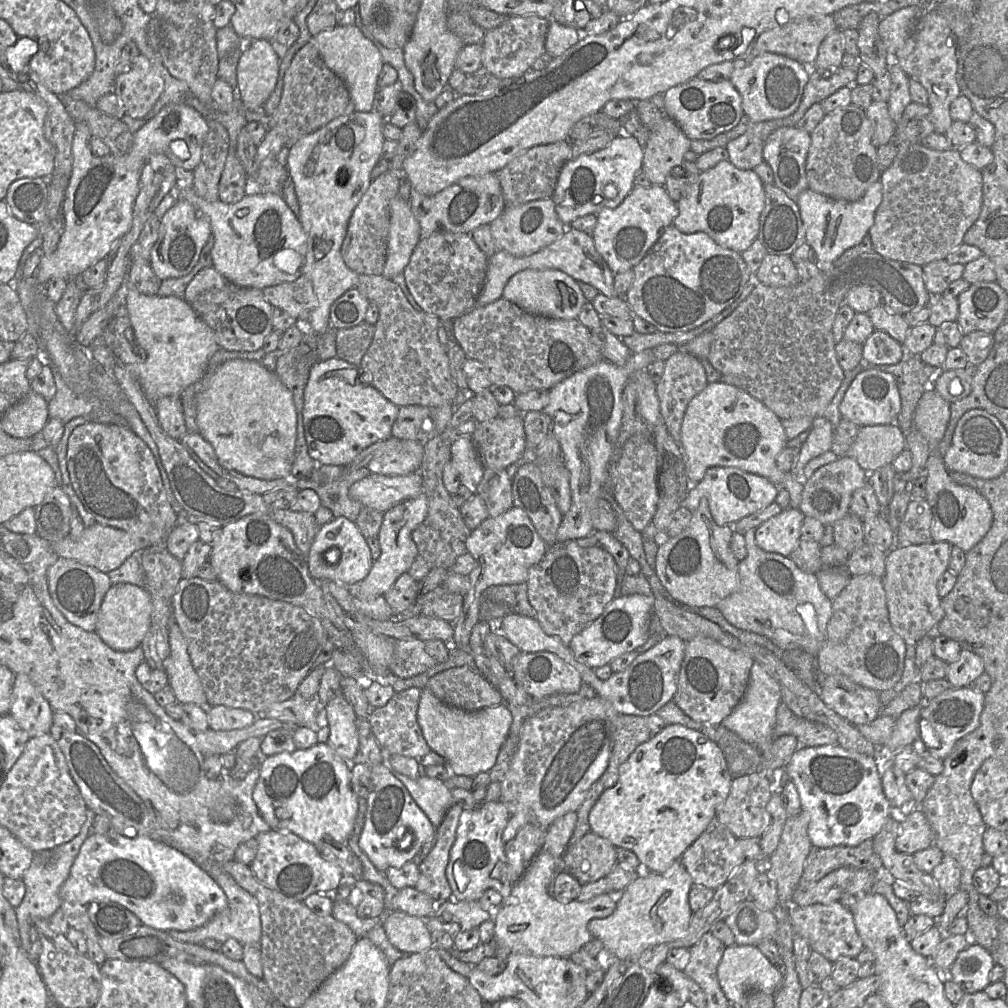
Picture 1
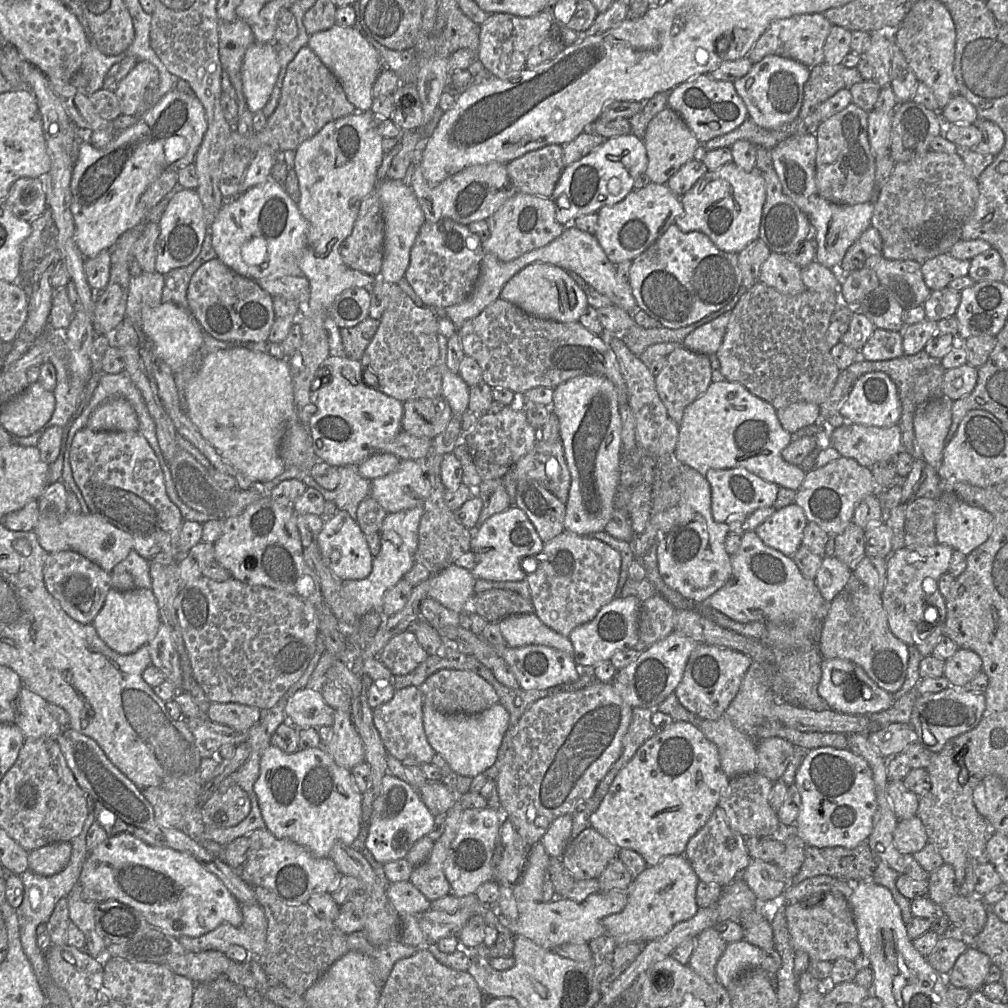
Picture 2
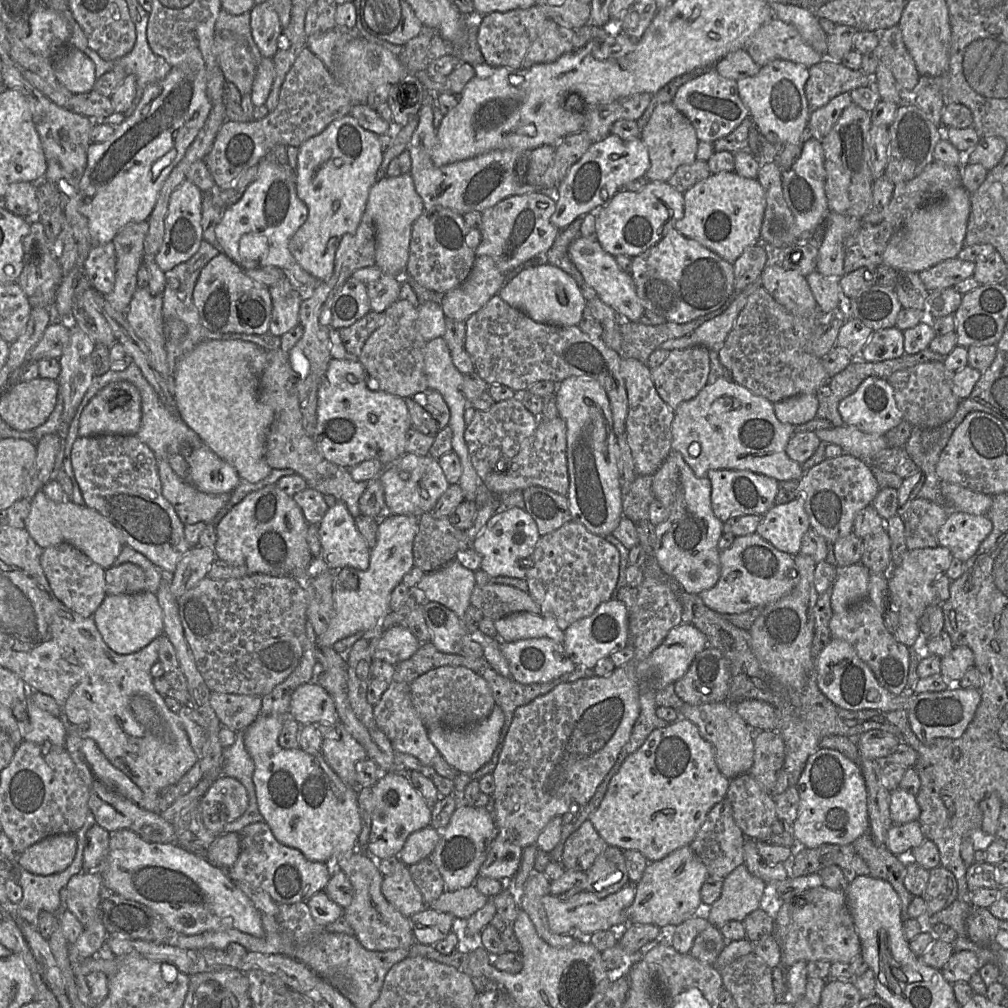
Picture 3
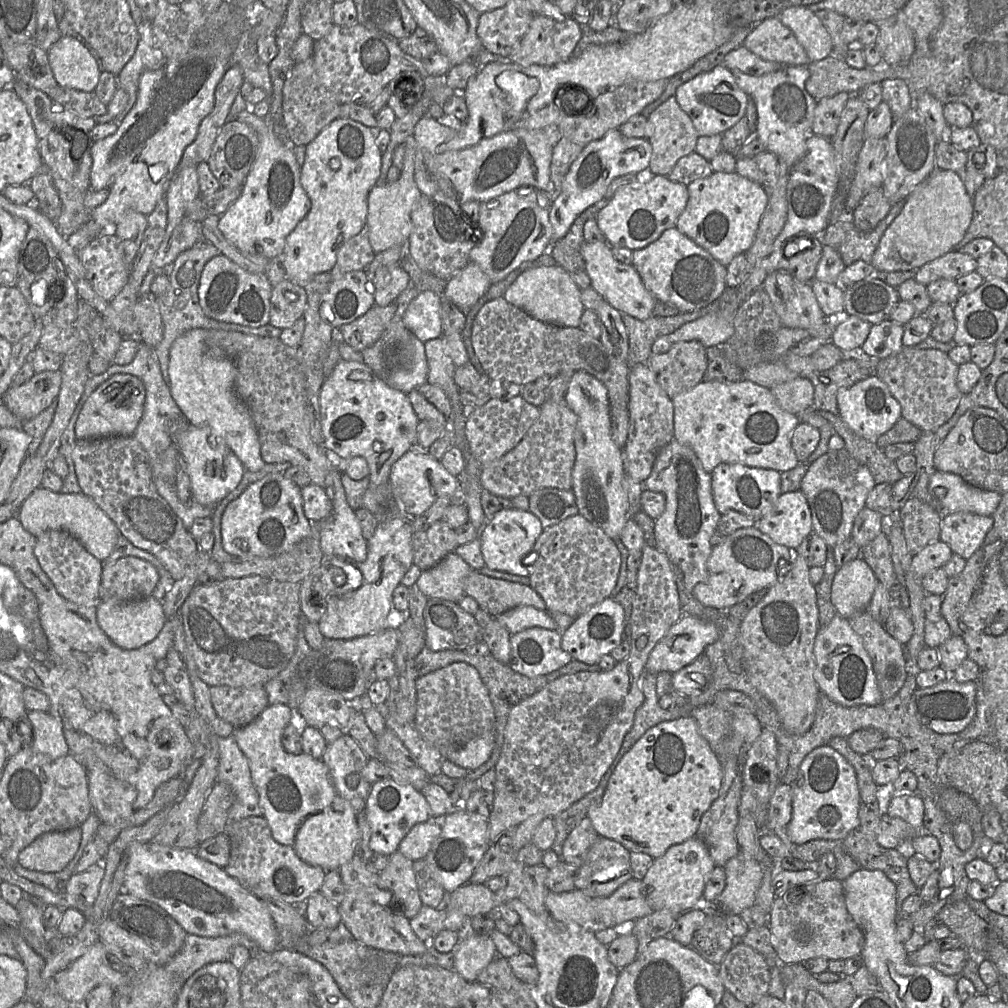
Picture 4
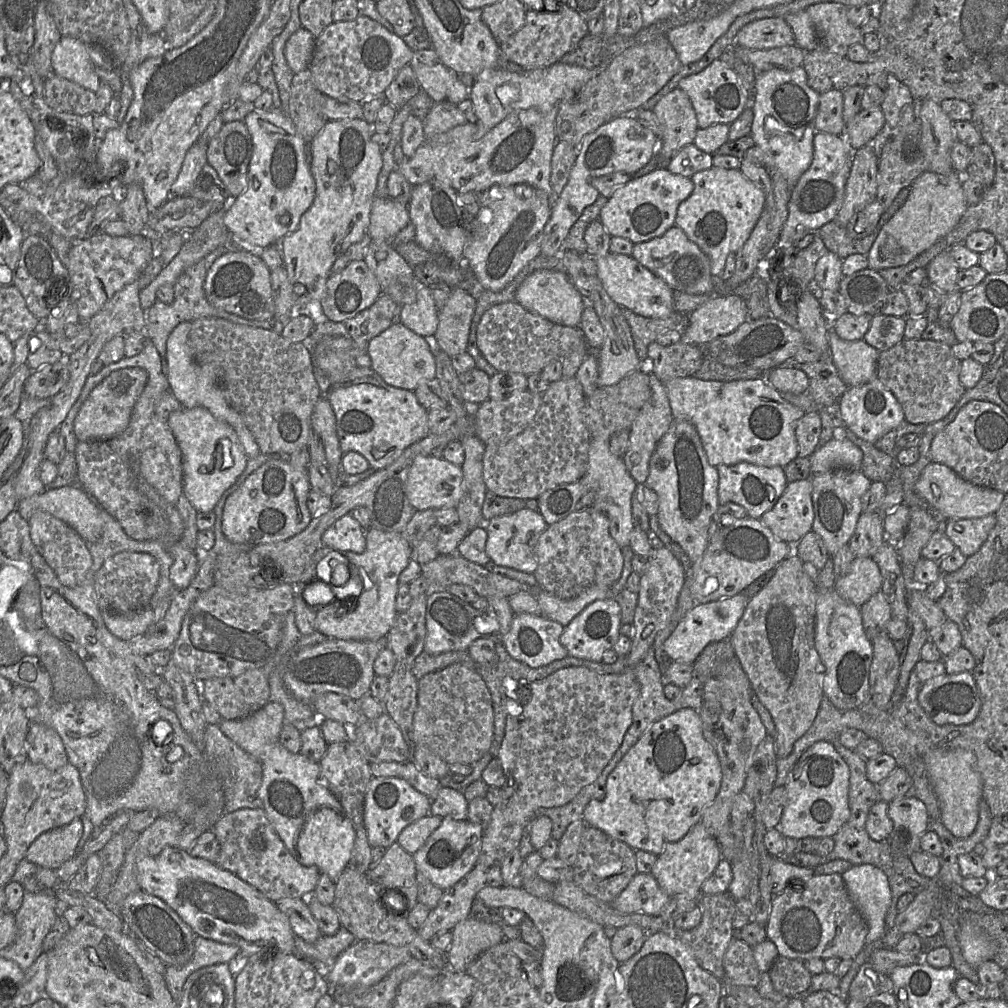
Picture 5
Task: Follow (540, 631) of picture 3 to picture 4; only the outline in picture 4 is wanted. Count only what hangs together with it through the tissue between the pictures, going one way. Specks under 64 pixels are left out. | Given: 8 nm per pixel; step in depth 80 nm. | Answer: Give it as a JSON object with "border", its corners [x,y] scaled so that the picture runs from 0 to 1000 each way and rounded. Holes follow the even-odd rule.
{"border":[[[528,601],[512,602],[489,613],[492,613],[507,630],[531,622],[556,625],[547,609],[542,605],[535,605]]]}

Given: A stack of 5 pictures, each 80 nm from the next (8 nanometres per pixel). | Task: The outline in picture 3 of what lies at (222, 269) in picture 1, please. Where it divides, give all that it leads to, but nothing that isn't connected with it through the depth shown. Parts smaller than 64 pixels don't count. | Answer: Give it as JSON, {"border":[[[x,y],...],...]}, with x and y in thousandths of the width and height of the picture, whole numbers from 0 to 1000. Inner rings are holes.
{"border":[[[262,156],[255,163],[253,179],[241,194],[225,205],[213,225],[219,250],[240,267],[273,264],[280,267],[291,285],[313,286],[316,278],[301,268],[287,248],[287,239],[306,216],[306,206],[295,193],[294,173],[285,164]]]}

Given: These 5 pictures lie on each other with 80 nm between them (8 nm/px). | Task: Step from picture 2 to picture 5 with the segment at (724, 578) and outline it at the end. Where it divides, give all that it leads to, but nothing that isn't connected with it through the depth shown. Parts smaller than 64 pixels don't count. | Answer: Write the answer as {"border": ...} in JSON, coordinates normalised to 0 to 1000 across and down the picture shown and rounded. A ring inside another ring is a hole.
{"border":[[[668,417],[663,428],[655,436],[644,457],[644,470],[639,479],[653,491],[653,517],[656,525],[674,540],[686,559],[690,558],[699,548],[702,537],[702,523],[713,503],[712,467],[703,460],[694,434],[689,424],[683,418]]]}

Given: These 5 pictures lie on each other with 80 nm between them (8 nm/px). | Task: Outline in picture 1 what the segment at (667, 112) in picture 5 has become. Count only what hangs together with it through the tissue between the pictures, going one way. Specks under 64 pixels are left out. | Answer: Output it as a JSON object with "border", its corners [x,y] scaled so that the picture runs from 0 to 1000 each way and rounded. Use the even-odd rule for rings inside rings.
{"border":[[[664,115],[651,123],[644,131],[643,140],[639,148],[637,170],[649,184],[659,184],[662,176],[670,166],[679,160],[679,154],[685,149],[686,139],[674,124]]]}

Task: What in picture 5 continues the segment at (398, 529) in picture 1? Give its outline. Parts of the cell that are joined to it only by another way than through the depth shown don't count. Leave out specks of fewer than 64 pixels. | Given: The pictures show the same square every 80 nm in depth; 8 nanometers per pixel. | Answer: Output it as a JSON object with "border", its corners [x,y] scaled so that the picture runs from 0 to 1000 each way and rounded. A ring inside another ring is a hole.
{"border":[[[366,524],[362,528],[363,545],[360,549],[352,549],[348,547],[337,548],[343,552],[348,562],[354,564],[354,569],[357,572],[359,579],[359,586],[354,592],[346,592],[335,595],[327,591],[319,604],[315,602],[312,605],[313,608],[313,625],[321,629],[325,633],[332,633],[338,635],[365,635],[372,636],[382,633],[387,623],[389,622],[393,612],[394,606],[392,603],[393,591],[395,586],[396,571],[398,567],[404,563],[408,555],[409,542],[400,533],[397,528],[382,528],[372,524]]]}

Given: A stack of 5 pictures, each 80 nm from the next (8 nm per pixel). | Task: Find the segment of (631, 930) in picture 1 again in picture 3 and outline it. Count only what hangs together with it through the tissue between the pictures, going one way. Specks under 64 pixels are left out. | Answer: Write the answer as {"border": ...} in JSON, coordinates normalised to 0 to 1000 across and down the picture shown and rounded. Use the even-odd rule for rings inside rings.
{"border":[[[684,838],[672,842],[654,854],[644,855],[636,873],[632,877],[628,877],[631,886],[627,898],[621,904],[621,915],[623,917],[648,917],[657,923],[673,919],[681,912],[698,904],[694,883],[701,869],[702,865],[699,858],[693,853]]]}

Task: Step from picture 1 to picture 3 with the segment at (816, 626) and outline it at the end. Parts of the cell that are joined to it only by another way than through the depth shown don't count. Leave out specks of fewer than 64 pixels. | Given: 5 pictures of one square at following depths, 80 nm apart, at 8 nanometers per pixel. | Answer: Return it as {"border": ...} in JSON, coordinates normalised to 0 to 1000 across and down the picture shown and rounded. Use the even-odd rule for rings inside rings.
{"border":[[[750,528],[732,532],[722,545],[714,547],[712,577],[692,591],[702,603],[714,609],[734,609],[745,604],[756,604],[787,585],[793,572],[792,566],[791,571],[784,571],[786,564],[790,565],[787,552],[773,547]]]}

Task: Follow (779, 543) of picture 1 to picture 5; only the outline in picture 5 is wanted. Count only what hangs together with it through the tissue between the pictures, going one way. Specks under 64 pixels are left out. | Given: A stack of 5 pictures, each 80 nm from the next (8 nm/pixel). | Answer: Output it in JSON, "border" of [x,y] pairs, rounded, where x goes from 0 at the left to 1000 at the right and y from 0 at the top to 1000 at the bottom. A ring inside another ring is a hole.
{"border":[[[805,476],[782,479],[769,502],[754,517],[771,535],[788,543],[806,527],[808,504]]]}

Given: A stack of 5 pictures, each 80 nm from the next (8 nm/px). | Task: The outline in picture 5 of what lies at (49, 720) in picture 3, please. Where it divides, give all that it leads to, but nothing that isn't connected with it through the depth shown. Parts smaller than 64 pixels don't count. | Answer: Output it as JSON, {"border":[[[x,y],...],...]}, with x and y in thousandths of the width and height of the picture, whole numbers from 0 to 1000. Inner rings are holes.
{"border":[[[30,716],[27,751],[31,756],[50,764],[56,764],[68,756],[65,742],[57,725],[39,716]]]}

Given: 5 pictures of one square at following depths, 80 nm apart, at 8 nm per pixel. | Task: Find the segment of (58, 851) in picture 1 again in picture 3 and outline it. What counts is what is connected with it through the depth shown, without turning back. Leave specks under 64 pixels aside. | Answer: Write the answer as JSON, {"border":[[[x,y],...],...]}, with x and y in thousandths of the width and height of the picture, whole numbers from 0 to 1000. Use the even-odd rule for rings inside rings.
{"border":[[[87,808],[83,818],[75,825],[76,844],[71,857],[63,865],[42,869],[30,866],[21,861],[18,876],[23,882],[23,891],[18,900],[18,909],[31,918],[37,919],[39,907],[42,904],[58,905],[60,885],[68,873],[82,865],[82,847],[85,828],[91,819],[96,817],[93,808]]]}

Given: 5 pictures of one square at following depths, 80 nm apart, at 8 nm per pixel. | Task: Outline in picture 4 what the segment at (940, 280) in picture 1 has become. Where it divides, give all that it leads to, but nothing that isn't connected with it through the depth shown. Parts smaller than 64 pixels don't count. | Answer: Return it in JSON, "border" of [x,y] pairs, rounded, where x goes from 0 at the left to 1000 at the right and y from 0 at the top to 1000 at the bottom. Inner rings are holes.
{"border":[[[944,248],[912,266],[907,276],[910,280],[920,284],[934,276],[948,278],[952,274],[967,269],[968,266],[969,257],[952,248]]]}

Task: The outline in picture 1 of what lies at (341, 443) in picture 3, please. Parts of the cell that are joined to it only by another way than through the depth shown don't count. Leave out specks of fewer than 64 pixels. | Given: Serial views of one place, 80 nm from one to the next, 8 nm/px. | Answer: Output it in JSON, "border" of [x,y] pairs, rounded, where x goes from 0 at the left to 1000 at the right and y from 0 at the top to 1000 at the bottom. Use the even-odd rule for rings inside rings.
{"border":[[[334,353],[316,358],[308,367],[300,408],[308,453],[315,461],[345,461],[361,445],[389,434],[396,406],[372,384],[359,379],[358,363]]]}

